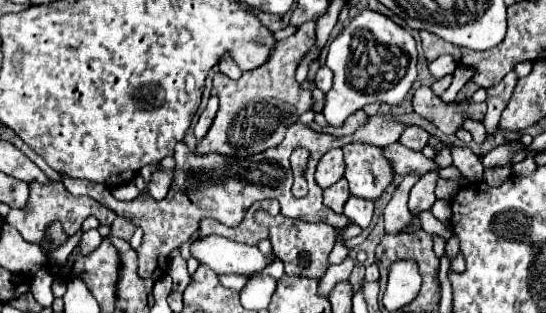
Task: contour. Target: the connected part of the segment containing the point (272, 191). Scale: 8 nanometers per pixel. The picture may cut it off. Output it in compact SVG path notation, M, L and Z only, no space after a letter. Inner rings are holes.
M373 115L367 119L367 123L357 129L353 135L347 137L333 137L333 135L325 135L325 133L315 133L311 131L307 125L291 125L285 133L285 139L273 147L267 149L259 155L253 157L245 157L245 159L235 159L235 157L221 157L221 155L207 155L207 157L199 157L195 153L189 153L185 143L177 143L175 147L175 181L167 193L167 197L163 201L155 201L149 195L141 195L133 201L117 201L109 189L101 183L91 183L91 181L81 181L81 179L71 179L65 177L65 173L61 175L61 183L65 185L65 189L69 193L77 195L87 195L91 199L95 199L97 203L109 207L111 211L115 211L117 215L125 217L127 221L131 221L133 225L143 229L143 243L137 249L137 275L143 279L161 279L167 273L169 267L169 253L175 247L181 247L191 235L195 235L197 225L201 219L205 217L213 217L221 223L225 223L227 227L237 227L243 217L245 211L255 203L255 201L263 201L263 199L277 199L281 203L281 215L291 217L291 219L301 219L301 221L309 221L309 223L329 223L335 229L345 229L349 225L349 219L337 213L329 213L329 209L325 209L325 205L321 203L323 197L323 189L313 181L313 169L317 167L317 161L323 157L325 151L335 149L335 147L343 147L347 143L353 141L365 141L369 145L389 145L399 141L401 133L405 131L407 125L399 123L399 121L389 121L381 115ZM295 147L307 147L309 149L309 165L305 172L305 178L308 182L309 192L303 199L293 197L291 193L291 167L289 167L289 157L293 153Z

